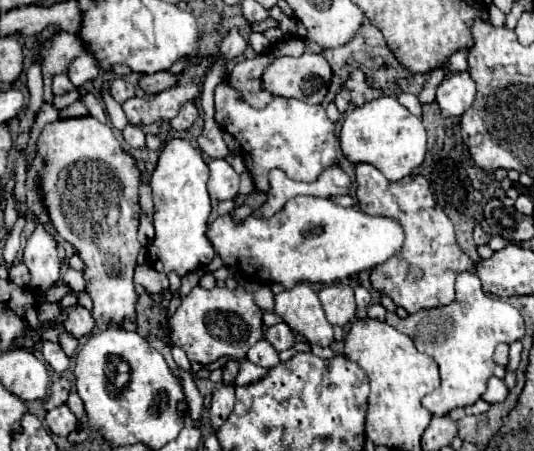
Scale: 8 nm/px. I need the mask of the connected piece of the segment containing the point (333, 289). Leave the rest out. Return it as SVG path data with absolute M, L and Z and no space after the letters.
M326 284L318 292L320 304L326 312L326 318L334 326L346 326L354 320L356 302L354 292L346 284Z

